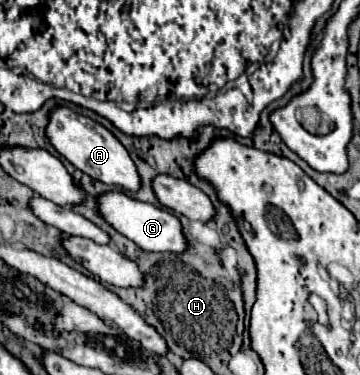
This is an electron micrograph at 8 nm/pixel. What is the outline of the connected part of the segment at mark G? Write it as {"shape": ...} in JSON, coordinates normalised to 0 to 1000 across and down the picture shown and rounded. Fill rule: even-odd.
{"shape":[[[283,512],[272,523],[272,565],[278,576],[289,576],[289,587],[328,613],[339,629],[361,635],[372,651],[383,651],[394,667],[417,667],[417,672],[511,672],[517,667],[517,635],[506,624],[506,603],[500,587],[439,549],[372,533],[361,523],[350,523],[344,512]]]}

